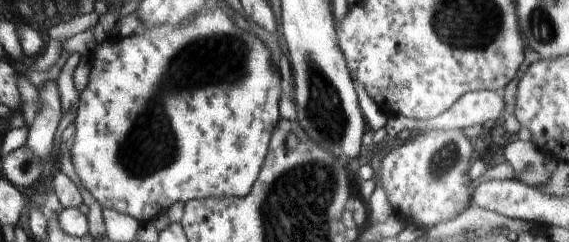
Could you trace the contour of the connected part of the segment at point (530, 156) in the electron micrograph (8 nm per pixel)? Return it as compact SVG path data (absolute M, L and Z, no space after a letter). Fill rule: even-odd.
M516 140L504 148L504 155L518 181L538 187L549 178L543 162L545 153L532 141Z

